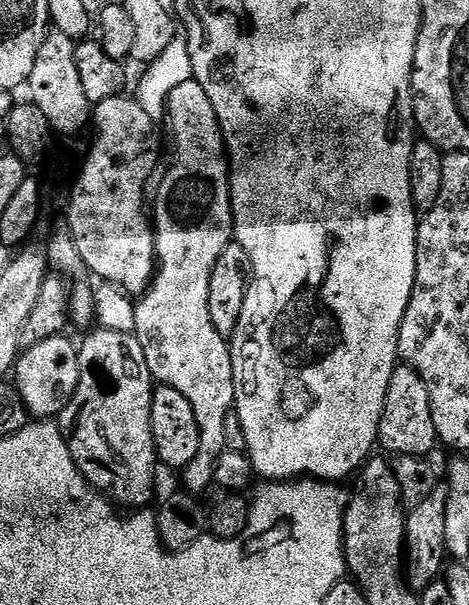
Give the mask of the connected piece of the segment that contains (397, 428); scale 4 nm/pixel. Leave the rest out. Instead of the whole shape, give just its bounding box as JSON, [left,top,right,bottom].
[378,363,437,457]

